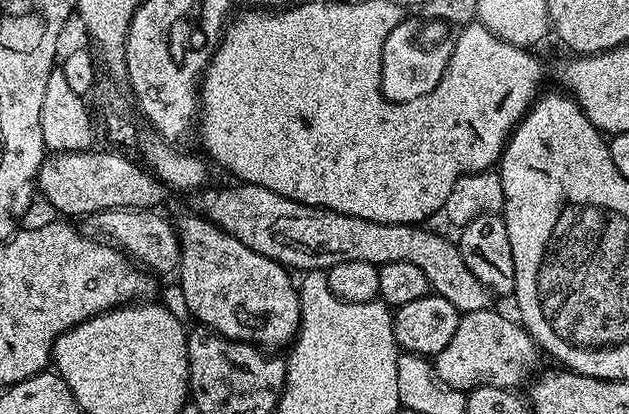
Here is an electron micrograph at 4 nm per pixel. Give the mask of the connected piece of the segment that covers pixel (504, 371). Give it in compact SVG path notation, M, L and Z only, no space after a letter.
M485 307L465 312L459 318L452 341L448 341L448 345L433 356L434 372L440 381L444 381L444 385L463 393L469 393L475 387L518 389L522 382L525 384L539 370L540 348L534 338L513 318L510 320L494 310Z

